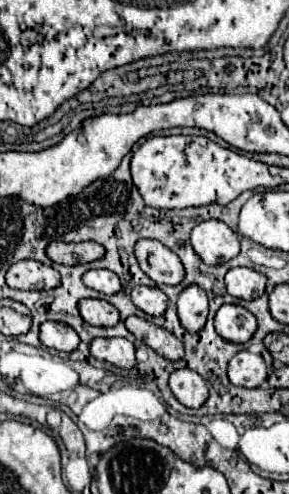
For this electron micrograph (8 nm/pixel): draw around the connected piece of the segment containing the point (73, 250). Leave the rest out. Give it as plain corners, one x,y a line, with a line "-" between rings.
53,241
47,247
47,257
53,263
61,265
79,265
79,263
91,263
105,255
105,247
95,241
83,241
83,243
61,243

